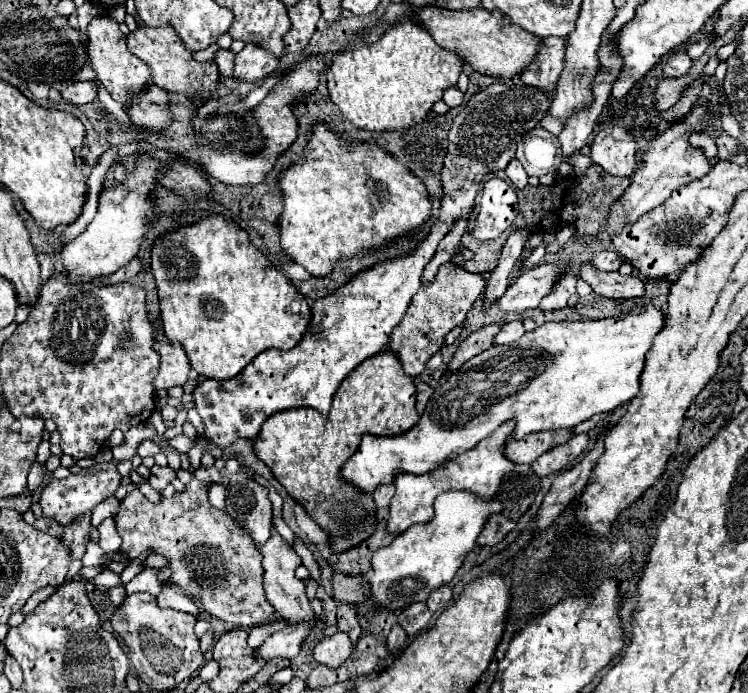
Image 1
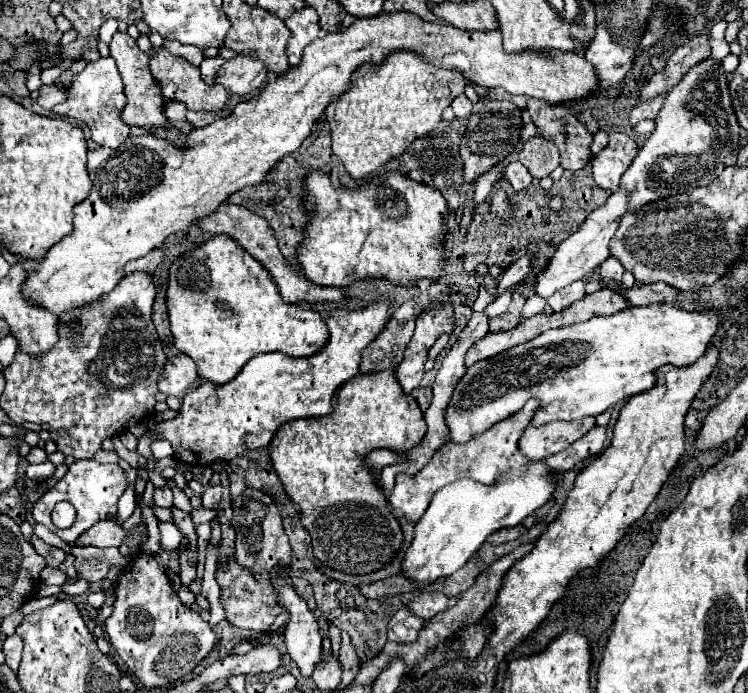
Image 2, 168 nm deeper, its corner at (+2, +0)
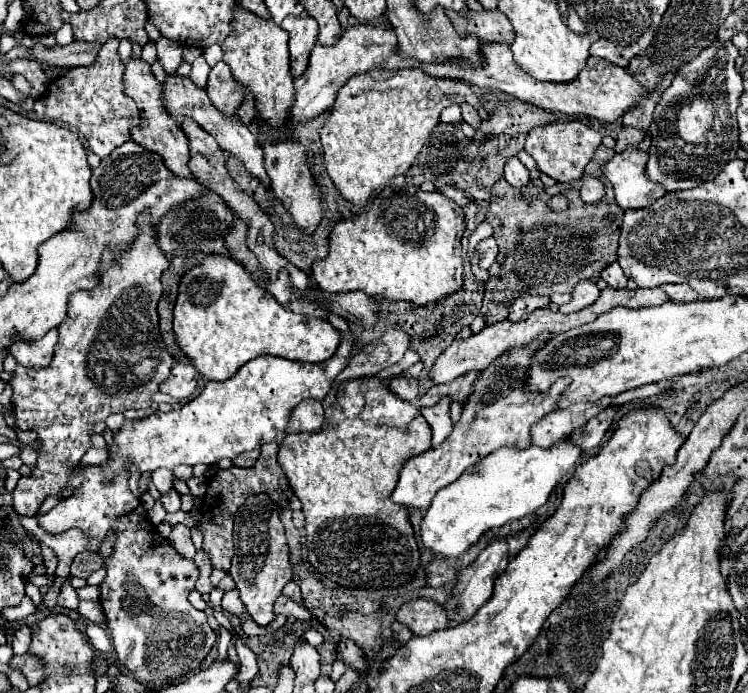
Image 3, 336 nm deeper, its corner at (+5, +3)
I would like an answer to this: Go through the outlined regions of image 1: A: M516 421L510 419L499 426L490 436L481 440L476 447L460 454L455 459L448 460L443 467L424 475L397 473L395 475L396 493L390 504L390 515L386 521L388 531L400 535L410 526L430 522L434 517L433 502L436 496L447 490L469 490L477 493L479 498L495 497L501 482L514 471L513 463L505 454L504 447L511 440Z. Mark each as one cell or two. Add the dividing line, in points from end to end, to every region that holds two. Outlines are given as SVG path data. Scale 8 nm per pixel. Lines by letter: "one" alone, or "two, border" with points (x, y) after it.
A: one

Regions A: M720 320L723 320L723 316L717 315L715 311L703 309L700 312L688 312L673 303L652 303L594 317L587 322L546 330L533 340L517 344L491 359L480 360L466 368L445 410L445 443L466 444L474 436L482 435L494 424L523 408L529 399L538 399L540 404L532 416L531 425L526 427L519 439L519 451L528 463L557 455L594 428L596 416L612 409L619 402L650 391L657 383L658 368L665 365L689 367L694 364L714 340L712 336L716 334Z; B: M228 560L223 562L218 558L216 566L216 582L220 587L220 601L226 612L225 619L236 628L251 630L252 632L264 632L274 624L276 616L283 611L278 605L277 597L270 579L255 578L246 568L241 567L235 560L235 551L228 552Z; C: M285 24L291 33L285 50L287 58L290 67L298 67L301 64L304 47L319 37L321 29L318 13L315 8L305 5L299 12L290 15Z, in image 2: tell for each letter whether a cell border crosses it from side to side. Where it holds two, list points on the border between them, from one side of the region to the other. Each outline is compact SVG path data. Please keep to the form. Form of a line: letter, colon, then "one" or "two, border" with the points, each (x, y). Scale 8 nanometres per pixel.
A: two, border (594, 417), (587, 415), (579, 419), (555, 420), (536, 426), (531, 425)
B: one
C: one

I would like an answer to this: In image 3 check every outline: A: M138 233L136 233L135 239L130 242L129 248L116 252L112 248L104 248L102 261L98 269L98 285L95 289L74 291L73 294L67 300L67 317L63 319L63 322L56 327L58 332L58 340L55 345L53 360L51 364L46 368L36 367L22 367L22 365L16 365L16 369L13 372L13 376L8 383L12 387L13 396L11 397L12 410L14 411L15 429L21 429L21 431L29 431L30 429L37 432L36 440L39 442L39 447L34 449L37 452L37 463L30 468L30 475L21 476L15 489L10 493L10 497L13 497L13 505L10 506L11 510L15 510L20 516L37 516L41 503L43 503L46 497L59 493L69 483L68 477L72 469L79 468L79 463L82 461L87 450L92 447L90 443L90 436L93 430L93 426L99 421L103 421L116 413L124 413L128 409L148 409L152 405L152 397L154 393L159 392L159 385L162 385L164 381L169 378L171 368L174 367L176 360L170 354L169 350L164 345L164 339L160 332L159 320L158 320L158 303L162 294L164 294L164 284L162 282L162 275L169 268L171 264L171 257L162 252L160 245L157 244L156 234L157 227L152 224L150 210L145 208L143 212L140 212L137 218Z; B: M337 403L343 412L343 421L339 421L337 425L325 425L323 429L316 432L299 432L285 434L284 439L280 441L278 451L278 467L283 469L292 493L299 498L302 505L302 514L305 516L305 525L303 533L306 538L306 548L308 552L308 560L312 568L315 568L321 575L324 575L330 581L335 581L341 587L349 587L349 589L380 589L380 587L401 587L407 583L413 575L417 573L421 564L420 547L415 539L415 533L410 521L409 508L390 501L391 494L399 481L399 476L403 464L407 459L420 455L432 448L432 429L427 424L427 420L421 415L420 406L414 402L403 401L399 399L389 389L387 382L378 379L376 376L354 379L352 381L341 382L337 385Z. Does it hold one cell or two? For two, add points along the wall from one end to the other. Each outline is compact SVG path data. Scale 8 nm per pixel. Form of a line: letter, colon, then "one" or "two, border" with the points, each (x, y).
A: one
B: one

